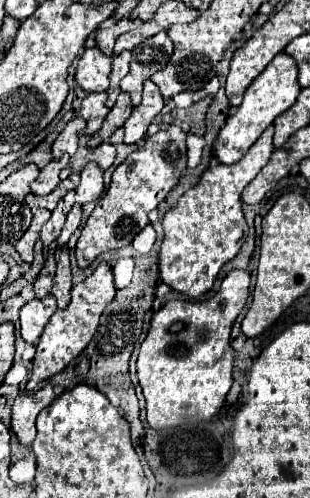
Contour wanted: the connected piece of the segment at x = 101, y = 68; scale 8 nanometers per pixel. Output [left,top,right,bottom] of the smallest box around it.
[76,48,112,92]

